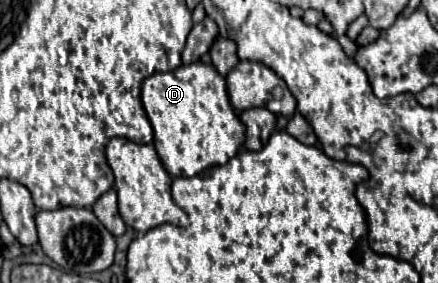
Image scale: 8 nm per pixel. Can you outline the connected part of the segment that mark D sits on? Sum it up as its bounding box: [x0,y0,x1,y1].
[141,63,245,177]

